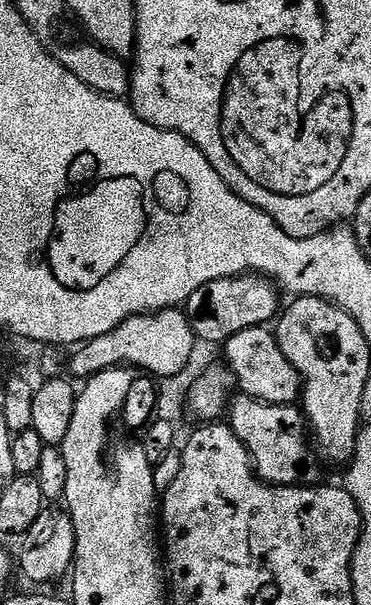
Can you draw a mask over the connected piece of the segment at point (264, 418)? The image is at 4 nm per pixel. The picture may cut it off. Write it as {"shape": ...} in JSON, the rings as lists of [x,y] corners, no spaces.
{"shape":[[[239,395],[230,402],[229,424],[235,437],[241,439],[249,451],[255,474],[266,485],[298,485],[316,480],[315,469],[311,466],[313,445],[309,440],[309,426],[298,404],[274,405]]]}

